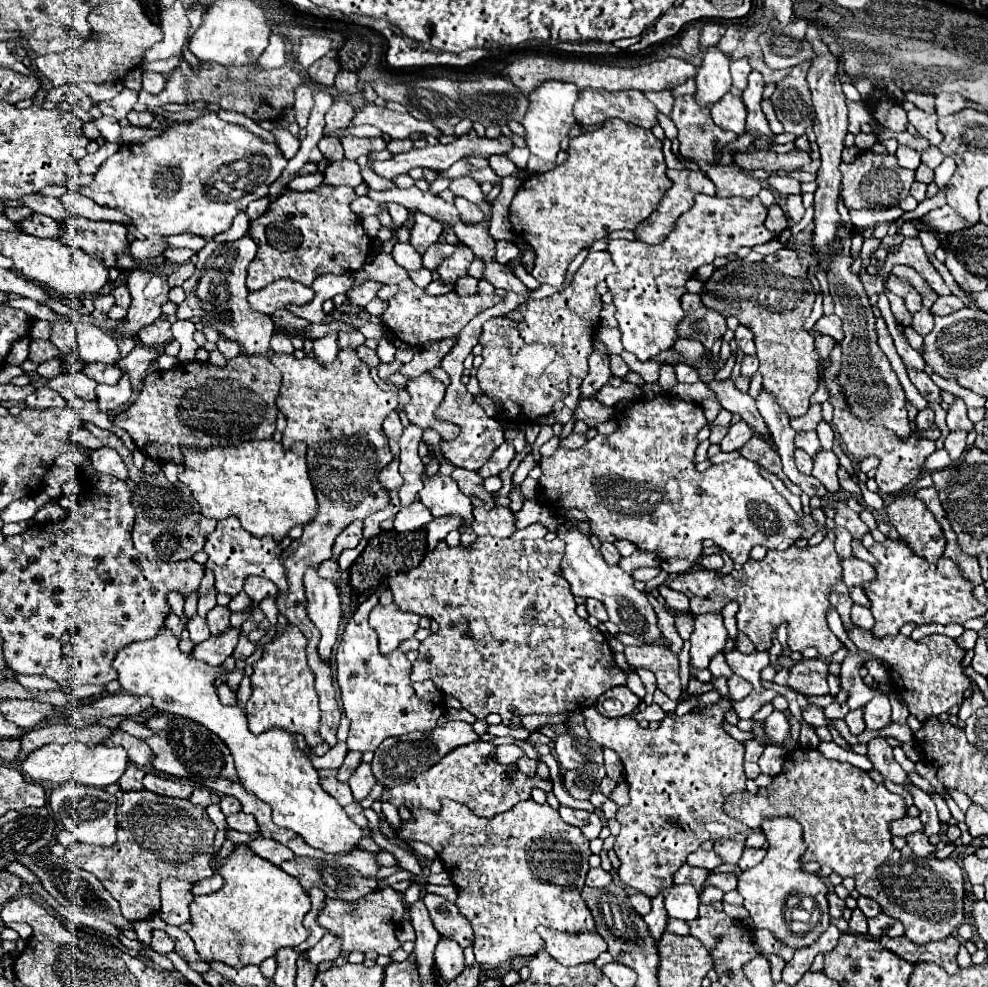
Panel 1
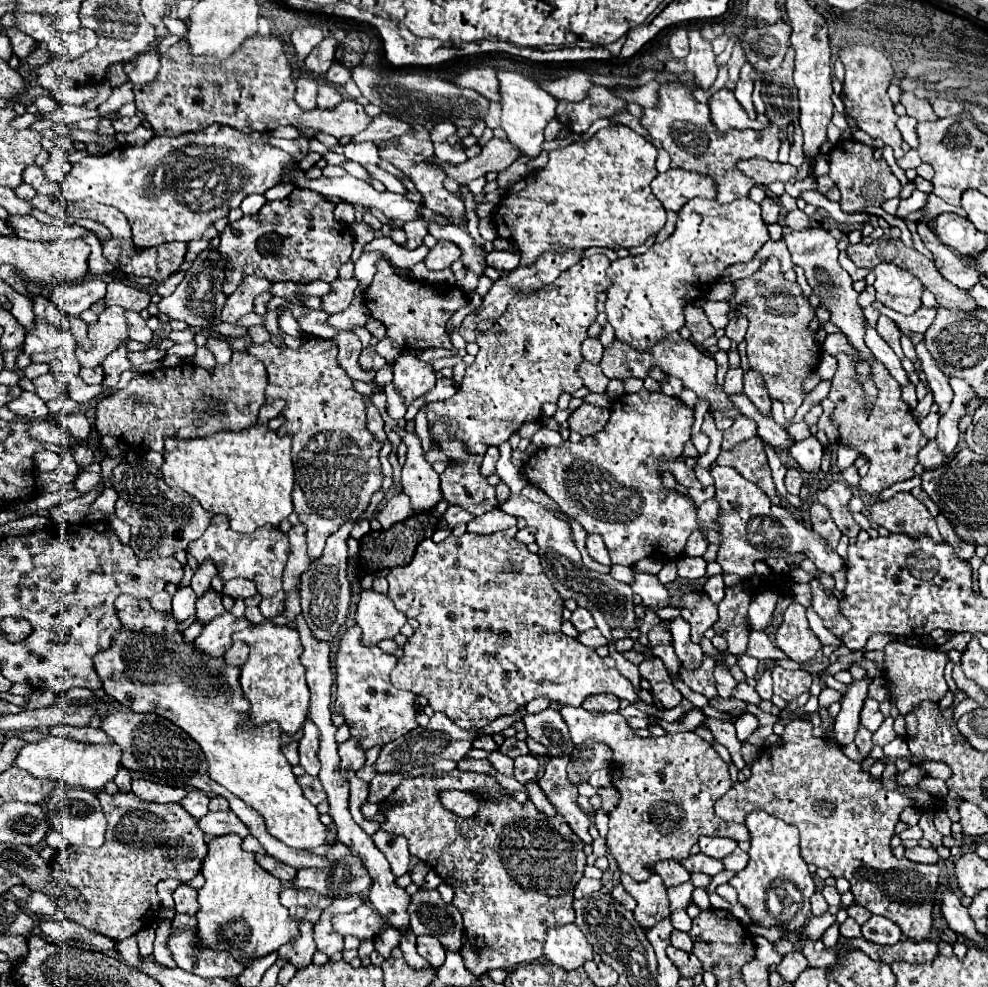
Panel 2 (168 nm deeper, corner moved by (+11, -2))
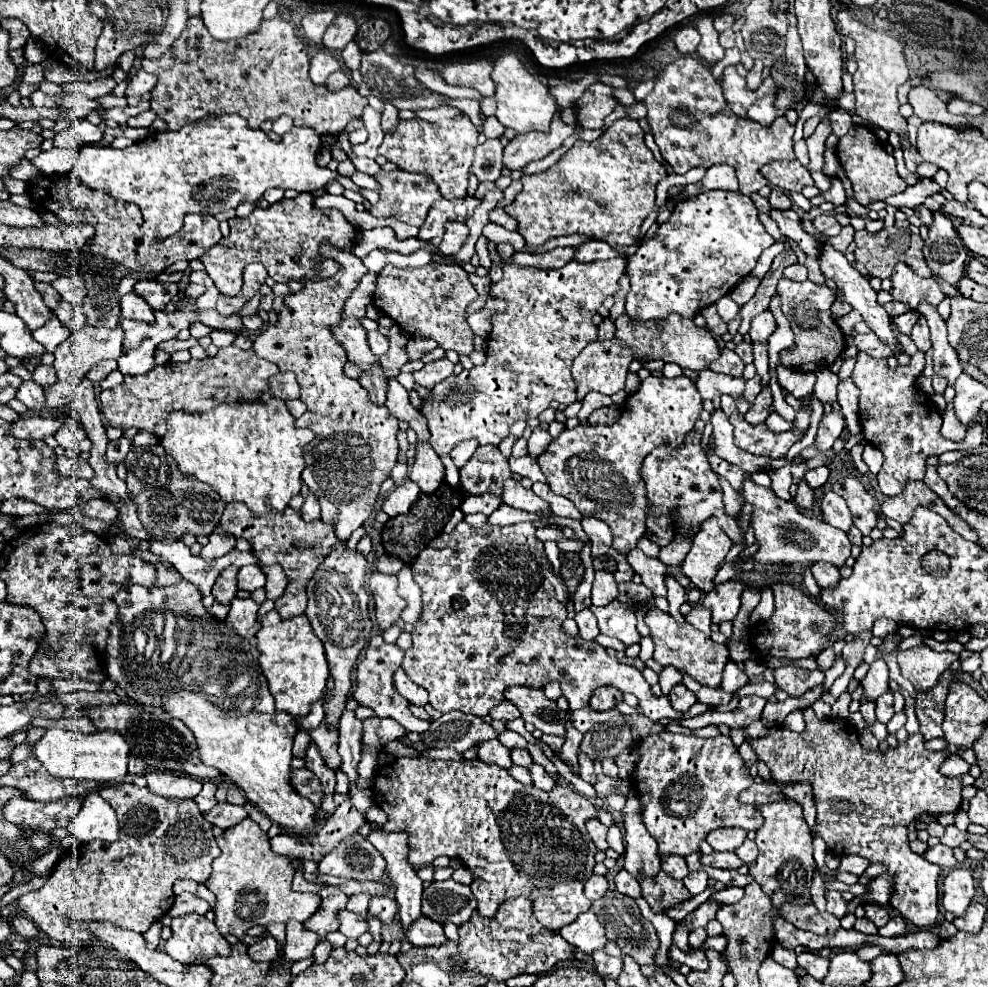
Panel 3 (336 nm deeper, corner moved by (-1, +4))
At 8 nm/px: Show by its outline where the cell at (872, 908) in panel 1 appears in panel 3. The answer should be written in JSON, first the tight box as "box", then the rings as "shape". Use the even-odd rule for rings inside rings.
{"box":[864,904,888,928],"shape":[[[864,904],[864,910],[866,910],[866,916],[880,928],[888,922],[888,910],[884,906],[878,906],[878,904]]]}

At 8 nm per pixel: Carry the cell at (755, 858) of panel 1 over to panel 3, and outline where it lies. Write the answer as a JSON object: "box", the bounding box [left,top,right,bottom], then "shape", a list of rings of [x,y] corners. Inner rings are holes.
{"box":[734,840,758,864],"shape":[[[746,840],[746,842],[744,842],[740,848],[736,848],[734,852],[736,852],[736,856],[738,856],[744,864],[752,864],[752,862],[758,858],[758,848],[756,848],[754,840]]]}

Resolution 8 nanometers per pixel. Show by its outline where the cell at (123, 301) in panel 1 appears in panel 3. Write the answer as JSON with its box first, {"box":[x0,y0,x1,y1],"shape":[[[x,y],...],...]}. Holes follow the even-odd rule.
{"box":[134,280,178,310],"shape":[[[140,280],[134,284],[134,292],[142,296],[154,310],[164,310],[164,306],[178,294],[176,284],[162,284],[156,280]]]}

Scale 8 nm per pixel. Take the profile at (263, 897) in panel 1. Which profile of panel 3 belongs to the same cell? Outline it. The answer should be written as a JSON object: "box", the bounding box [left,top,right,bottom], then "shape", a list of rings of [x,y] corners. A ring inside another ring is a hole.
{"box":[206,818,318,938],"shape":[[[244,818],[240,826],[224,830],[216,842],[222,854],[212,862],[212,876],[206,880],[206,886],[216,894],[214,924],[218,926],[220,934],[242,938],[254,924],[268,926],[270,922],[288,920],[306,922],[318,910],[318,894],[298,894],[292,890],[294,868],[290,866],[290,858],[272,854],[268,836],[256,822]]]}

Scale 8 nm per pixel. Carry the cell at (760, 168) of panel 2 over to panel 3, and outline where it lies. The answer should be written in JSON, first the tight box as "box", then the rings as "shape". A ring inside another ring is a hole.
{"box":[760,160,814,192],"shape":[[[772,160],[764,164],[760,172],[766,176],[766,180],[772,186],[778,186],[780,190],[786,190],[786,192],[800,192],[804,186],[814,184],[808,168],[798,160],[792,160],[792,162]]]}

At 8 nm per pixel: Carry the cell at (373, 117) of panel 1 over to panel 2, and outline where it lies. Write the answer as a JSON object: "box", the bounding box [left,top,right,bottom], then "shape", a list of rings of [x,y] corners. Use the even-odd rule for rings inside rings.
{"box":[134,34,372,138],"shape":[[[256,34],[246,38],[240,52],[226,60],[194,56],[190,54],[190,44],[180,40],[162,54],[160,62],[162,66],[154,82],[134,88],[136,108],[144,114],[144,120],[156,134],[178,136],[200,132],[210,124],[224,124],[246,134],[270,132],[278,126],[294,126],[306,138],[314,138],[322,132],[342,138],[346,134],[356,136],[366,130],[372,120],[356,100],[344,100],[332,110],[302,110],[292,96],[296,92],[292,66],[288,64],[282,42],[276,36]]]}

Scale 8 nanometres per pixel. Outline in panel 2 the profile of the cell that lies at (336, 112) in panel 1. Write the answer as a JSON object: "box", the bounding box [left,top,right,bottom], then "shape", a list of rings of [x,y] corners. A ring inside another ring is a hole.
{"box":[318,82,342,108],"shape":[[[322,82],[322,84],[318,86],[318,106],[320,106],[320,108],[334,108],[334,106],[338,106],[340,102],[342,102],[342,94],[338,92],[336,86],[326,84],[326,82]]]}

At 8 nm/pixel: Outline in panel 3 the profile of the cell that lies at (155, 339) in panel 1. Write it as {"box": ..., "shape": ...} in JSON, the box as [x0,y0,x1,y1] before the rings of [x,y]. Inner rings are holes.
{"box":[120,292,154,324],"shape":[[[134,292],[120,298],[120,308],[122,308],[124,318],[154,324],[154,310],[144,302],[144,298],[138,298],[138,294]]]}

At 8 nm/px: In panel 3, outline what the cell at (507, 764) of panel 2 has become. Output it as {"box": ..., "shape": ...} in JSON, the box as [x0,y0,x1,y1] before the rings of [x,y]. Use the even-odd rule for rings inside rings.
{"box":[478,740,514,770],"shape":[[[498,740],[482,742],[482,746],[478,746],[478,758],[482,762],[488,762],[488,764],[498,764],[506,770],[514,766],[514,762],[510,758],[510,748],[502,746]]]}

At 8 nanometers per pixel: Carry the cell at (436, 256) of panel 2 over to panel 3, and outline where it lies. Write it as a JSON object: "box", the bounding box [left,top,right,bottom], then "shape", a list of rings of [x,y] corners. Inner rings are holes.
{"box":[438,222,468,256],"shape":[[[446,222],[446,234],[442,236],[442,242],[440,242],[438,250],[444,256],[456,254],[464,246],[466,240],[468,240],[468,226],[466,224],[462,224],[462,222]]]}

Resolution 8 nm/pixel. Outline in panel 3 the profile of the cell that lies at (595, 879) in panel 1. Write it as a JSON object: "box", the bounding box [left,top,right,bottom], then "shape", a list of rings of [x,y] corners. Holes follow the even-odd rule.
{"box":[584,874,608,900],"shape":[[[592,874],[592,878],[586,880],[586,888],[584,888],[586,898],[598,900],[606,890],[608,890],[608,880],[606,880],[606,876],[596,876],[596,874]]]}

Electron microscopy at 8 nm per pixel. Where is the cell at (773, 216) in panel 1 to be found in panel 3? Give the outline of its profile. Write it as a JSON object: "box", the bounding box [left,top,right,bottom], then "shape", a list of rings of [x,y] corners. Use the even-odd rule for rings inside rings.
{"box":[770,188,792,210],"shape":[[[774,188],[772,190],[772,194],[770,194],[770,204],[772,204],[772,208],[776,208],[776,210],[790,210],[792,208],[792,202],[790,202],[790,198],[782,192],[782,190],[778,190],[778,188]]]}

